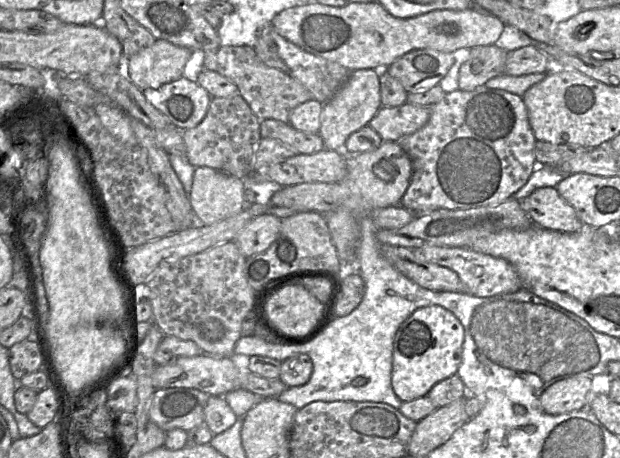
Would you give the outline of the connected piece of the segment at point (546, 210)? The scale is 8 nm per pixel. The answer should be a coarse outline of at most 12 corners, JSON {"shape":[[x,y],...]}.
{"shape":[[555,187],[518,201],[533,225],[564,233],[585,228]]}

